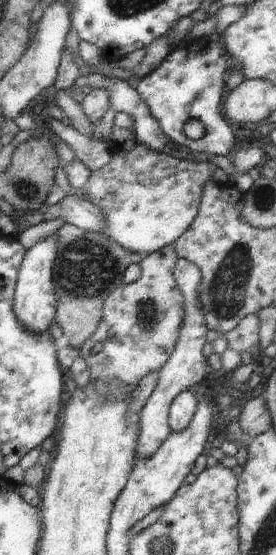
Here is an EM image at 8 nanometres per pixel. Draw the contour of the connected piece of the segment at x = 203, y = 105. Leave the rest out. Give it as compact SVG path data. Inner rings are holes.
M214 34L195 42L185 40L170 51L156 70L138 82L138 86L135 87L136 92L172 143L184 146L194 153L204 152L214 156L229 156L235 150L235 134L224 114L220 112L224 95L227 93L224 82L224 73L227 70L226 59L227 54L220 35ZM192 118L200 120L206 130L204 138L200 140L188 140L184 134L184 124Z

